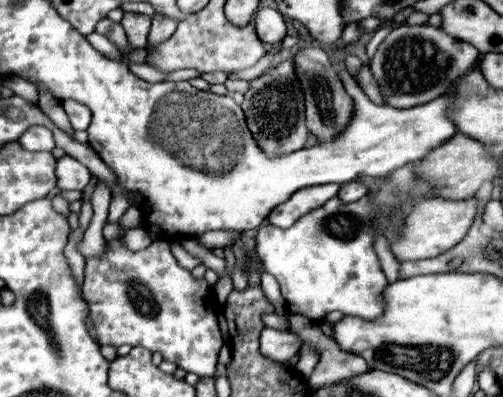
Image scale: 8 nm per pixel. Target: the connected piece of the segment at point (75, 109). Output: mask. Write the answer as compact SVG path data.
M64 100L62 106L64 106L64 110L66 110L66 114L68 114L70 124L72 124L74 130L86 130L90 126L92 114L90 114L90 110L84 104L74 102L74 100L68 100L68 102Z

